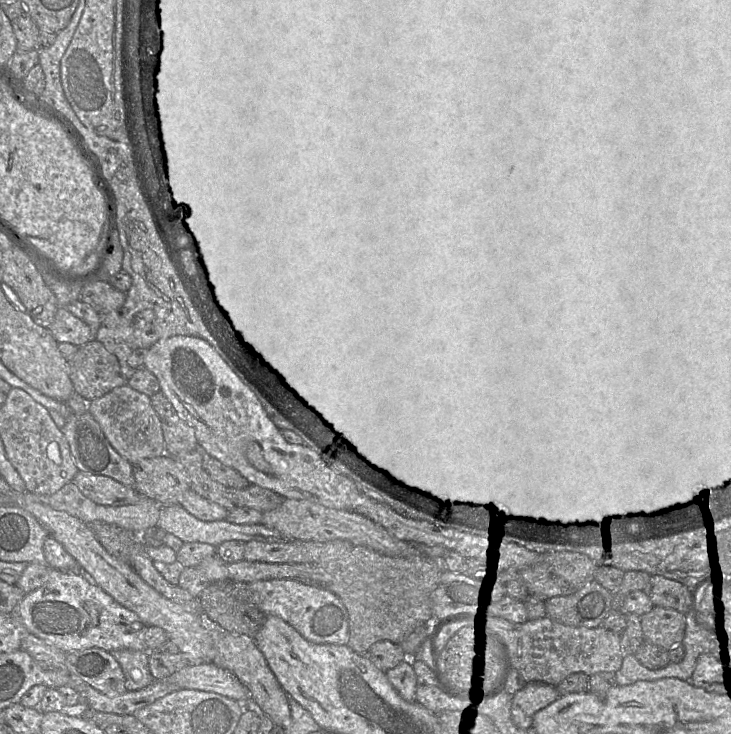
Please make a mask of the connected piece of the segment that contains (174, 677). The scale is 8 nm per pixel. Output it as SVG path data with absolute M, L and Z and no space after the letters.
M213 663L190 664L161 681L177 685L180 689L214 692L251 706L249 691L243 683L232 672L222 669Z

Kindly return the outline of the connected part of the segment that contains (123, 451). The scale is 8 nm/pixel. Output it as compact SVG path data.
M126 384L87 403L88 412L99 424L109 443L132 465L143 459L158 457L165 453L161 419L154 411L150 397Z

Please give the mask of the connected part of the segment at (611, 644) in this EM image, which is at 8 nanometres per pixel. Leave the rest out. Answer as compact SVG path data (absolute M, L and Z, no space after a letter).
M547 617L537 619L537 620L529 620L527 623L524 623L524 624L515 624L515 623L509 622L507 620L504 620L502 618L500 620L494 620L494 621L489 621L489 622L498 631L500 631L501 634L503 635L503 638L504 638L506 647L508 649L513 668L515 670L517 670L522 675L522 677L526 681L526 683L544 683L544 684L548 684L548 685L557 687L564 679L566 679L571 674L584 673L588 676L591 676L593 674L600 673L600 672L613 672L613 673L615 673L619 670L619 668L622 665L623 648L622 648L622 645L621 645L620 634L609 631L609 630L607 630L607 629L605 629L601 626L597 627L597 628L571 627L571 626L566 626L566 625L563 625L561 623L558 623L558 622L552 620L551 618L547 618Z

